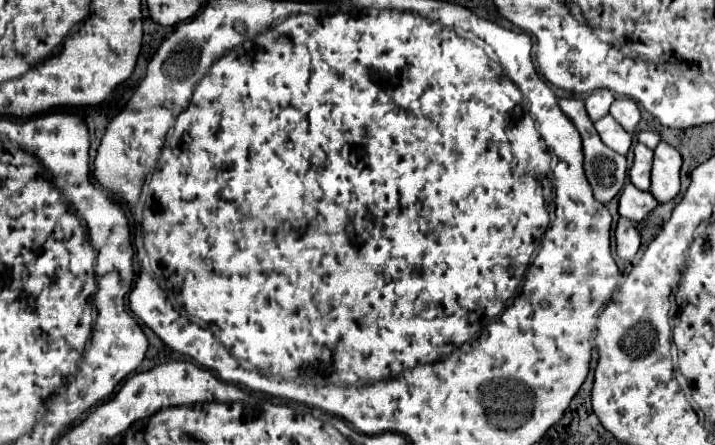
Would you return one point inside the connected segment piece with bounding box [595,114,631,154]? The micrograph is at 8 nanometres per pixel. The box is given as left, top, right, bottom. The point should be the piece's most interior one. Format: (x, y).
(613, 135)

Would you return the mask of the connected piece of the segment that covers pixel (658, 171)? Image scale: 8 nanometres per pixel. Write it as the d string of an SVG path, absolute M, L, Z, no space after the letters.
M659 142L651 172L651 194L659 202L669 202L679 194L679 168L681 154L667 142Z

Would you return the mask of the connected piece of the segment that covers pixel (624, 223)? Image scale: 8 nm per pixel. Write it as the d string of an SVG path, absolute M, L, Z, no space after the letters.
M619 218L615 228L615 242L617 242L617 256L621 260L631 260L639 250L639 232L635 228L635 222Z

